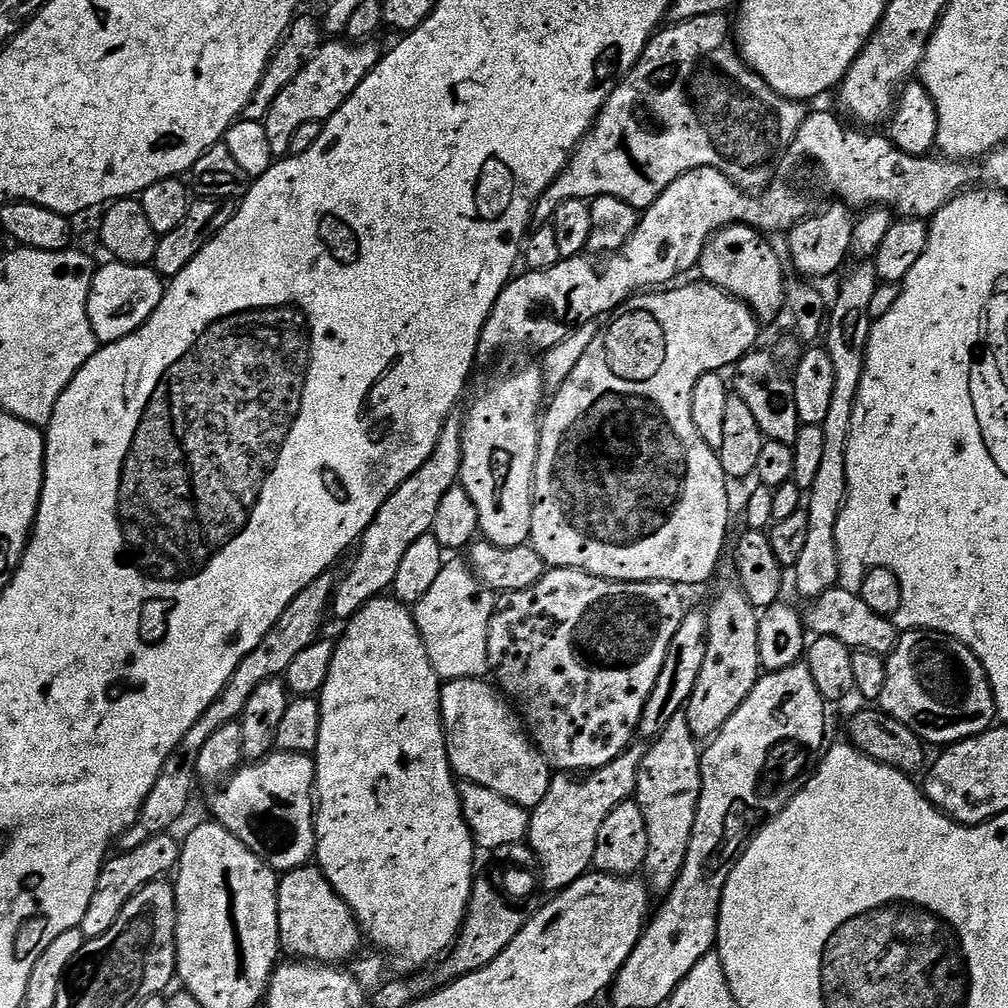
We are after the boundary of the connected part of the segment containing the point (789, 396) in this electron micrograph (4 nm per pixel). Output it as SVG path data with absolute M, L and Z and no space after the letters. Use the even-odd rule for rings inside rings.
M753 350L746 353L731 369L731 391L738 398L742 398L742 402L746 402L746 407L754 413L758 430L762 430L765 440L792 444L798 438L801 426L798 406L794 403L794 386L789 373L786 374L780 369L781 361L775 355L772 357L770 353L760 351Z

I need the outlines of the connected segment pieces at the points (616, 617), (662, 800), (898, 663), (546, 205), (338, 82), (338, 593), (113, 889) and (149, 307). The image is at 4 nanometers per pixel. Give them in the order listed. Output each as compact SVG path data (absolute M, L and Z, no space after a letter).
M548 568L544 576L526 590L505 592L496 601L496 613L490 618L488 631L488 667L495 687L510 701L516 709L525 729L536 749L544 755L549 769L560 774L584 774L614 762L633 743L640 727L642 710L650 698L650 690L654 690L654 682L658 682L658 674L662 674L662 662L666 662L666 650L670 650L670 641L678 630L678 622L682 622L686 605L680 597L681 589L664 580L603 580L600 576L592 576L589 572L579 572L577 568Z
M687 715L670 718L670 726L651 741L646 758L642 758L636 795L642 818L646 818L648 853L642 869L646 883L657 897L663 898L674 886L682 866L686 862L686 850L690 846L690 834L694 830L696 807L702 786L700 773L701 745L698 737L690 730Z
M919 630L903 633L886 657L885 670L886 682L878 701L879 710L908 726L925 745L956 744L988 731L997 723L992 687L984 667L980 665L980 659L966 645L951 640L949 636Z
M725 13L706 14L706 18L690 18L690 22L661 27L656 35L653 36L652 41L646 46L644 53L638 58L636 65L624 75L624 79L617 84L608 101L602 106L599 114L596 115L596 123L581 138L580 145L572 151L572 159L568 161L567 168L562 170L560 177L538 198L538 202L532 211L532 224L536 226L547 225L551 221L552 215L558 210L558 206L562 202L570 202L570 198L591 202L597 200L599 196L609 196L610 198L618 198L622 202L626 202L634 209L646 209L657 200L662 194L662 190L666 190L666 186L670 186L670 182L682 178L682 174L686 174L690 170L698 170L699 168L713 168L719 172L724 172L737 186L745 190L763 190L767 188L774 175L771 167L764 167L768 163L771 165L773 162L779 161L780 157L784 155L784 151L790 146L794 134L798 134L798 130L802 126L806 112L805 109L802 110L800 108L803 107L797 101L779 96L741 58L734 39L733 21Z
M332 38L321 43L320 49L298 70L298 76L274 98L274 106L266 114L262 122L266 130L266 139L270 142L273 157L283 158L289 155L290 138L294 138L294 130L302 126L302 122L323 122L339 110L342 102L358 90L362 78L374 70L380 60L382 48L376 42L345 42L340 38Z
M456 414L449 416L442 426L442 434L438 434L438 446L434 446L431 458L410 478L406 478L406 482L402 482L402 486L398 486L390 498L384 500L384 505L359 541L360 553L353 558L348 573L344 577L341 575L336 585L331 607L334 612L336 608L336 616L341 622L351 620L352 615L367 600L374 600L387 593L394 582L394 574L398 574L398 566L402 566L406 550L410 550L410 545L418 542L418 538L431 533L438 506L449 499L460 479L463 433L461 417Z
M172 834L155 836L142 842L142 846L134 846L134 850L120 852L116 857L113 855L105 859L98 886L94 890L94 898L90 898L90 906L86 909L86 915L79 926L85 940L93 940L106 934L106 930L114 926L118 914L122 914L122 906L126 906L126 902L130 902L130 898L134 898L134 894L138 894L142 886L167 877L179 865L181 841L175 840L174 837Z
M101 263L97 267L88 291L90 326L101 345L113 344L137 332L162 302L166 287L165 281L155 267L143 264L109 263L104 265Z

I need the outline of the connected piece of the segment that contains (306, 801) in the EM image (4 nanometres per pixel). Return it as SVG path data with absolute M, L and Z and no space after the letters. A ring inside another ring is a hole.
M273 750L262 759L237 768L223 781L220 790L212 800L215 823L230 830L277 873L303 868L315 857L316 762L311 755Z

